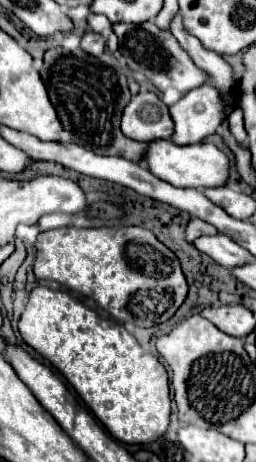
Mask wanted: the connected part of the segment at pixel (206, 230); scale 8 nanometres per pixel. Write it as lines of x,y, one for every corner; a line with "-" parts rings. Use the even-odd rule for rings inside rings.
193,217
189,221
189,225
187,225
187,241
193,243
201,235
215,235
215,227
209,225
209,223
205,223
205,221
201,221
201,219

